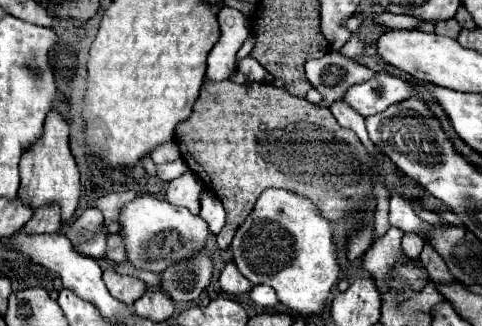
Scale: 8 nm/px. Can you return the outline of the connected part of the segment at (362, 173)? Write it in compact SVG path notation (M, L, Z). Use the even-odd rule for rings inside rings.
M205 80L193 114L187 122L177 126L175 140L187 166L201 178L205 188L221 200L227 212L227 222L215 236L221 250L227 250L235 230L253 210L259 194L271 186L313 198L323 216L331 222L375 208L375 176L383 182L389 194L397 192L409 202L419 200L425 210L449 212L441 200L433 198L407 174L397 174L399 168L389 156L381 152L369 154L353 130L337 126L329 108L309 104L305 98L291 96L287 90L273 84Z

